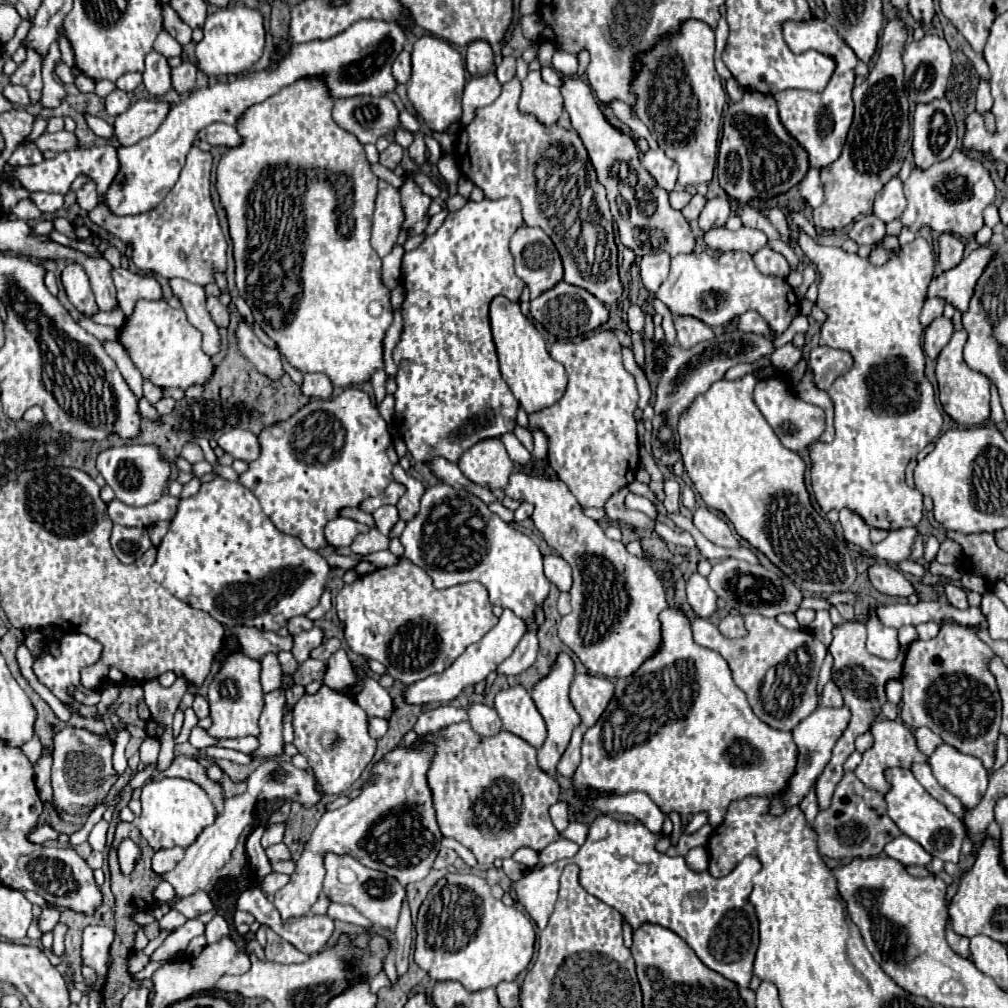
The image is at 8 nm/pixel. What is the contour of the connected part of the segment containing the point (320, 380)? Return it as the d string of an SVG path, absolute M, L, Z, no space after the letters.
M305 374L303 384L301 384L301 392L307 398L327 400L333 394L333 384L329 382L329 378L325 374Z

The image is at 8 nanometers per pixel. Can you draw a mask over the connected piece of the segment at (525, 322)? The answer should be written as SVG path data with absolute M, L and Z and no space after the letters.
M505 296L493 298L493 302L489 304L489 322L491 322L491 334L497 348L497 356L499 356L501 376L511 388L513 396L523 406L523 410L529 414L555 404L563 396L567 386L565 368L549 356L543 336L533 326L533 322L527 316L523 316L519 304L509 302Z

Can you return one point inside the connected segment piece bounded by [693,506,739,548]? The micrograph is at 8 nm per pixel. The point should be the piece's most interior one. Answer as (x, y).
(715, 529)

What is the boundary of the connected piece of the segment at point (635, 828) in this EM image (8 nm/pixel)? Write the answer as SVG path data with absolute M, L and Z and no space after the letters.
M601 814L591 822L587 840L573 858L547 866L531 866L527 876L515 882L519 904L535 920L539 930L543 930L557 900L561 870L573 862L581 866L581 886L615 908L633 930L641 924L659 924L673 930L695 950L707 968L747 988L759 946L759 920L749 902L749 894L753 888L751 878L761 870L761 862L755 856L745 856L727 876L713 878L709 870L691 870L683 856L671 858L659 854L655 850L659 838L661 834L653 834L641 822L619 822Z

